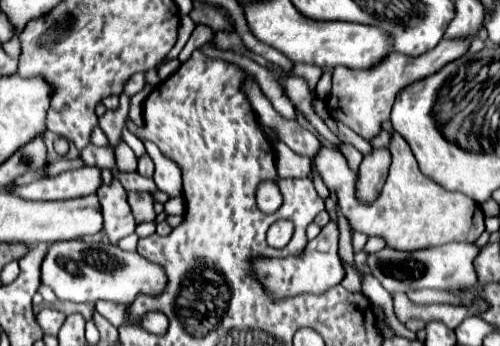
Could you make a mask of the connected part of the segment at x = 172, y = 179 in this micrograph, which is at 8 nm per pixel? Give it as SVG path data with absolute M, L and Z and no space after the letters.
M144 142L146 144L146 152L150 154L150 158L154 160L154 182L158 186L158 190L166 192L168 196L180 196L182 194L182 174L180 168L176 168L176 164L170 158L164 158L164 154L160 154L160 150L152 144L152 142Z

